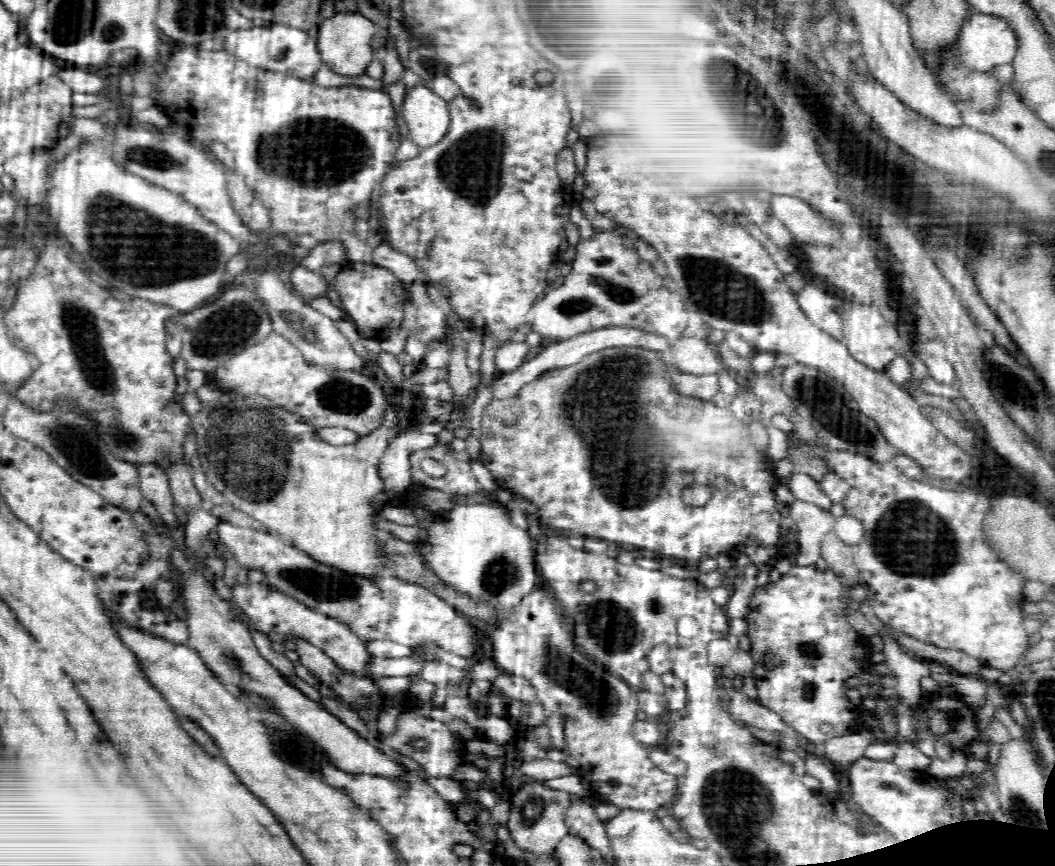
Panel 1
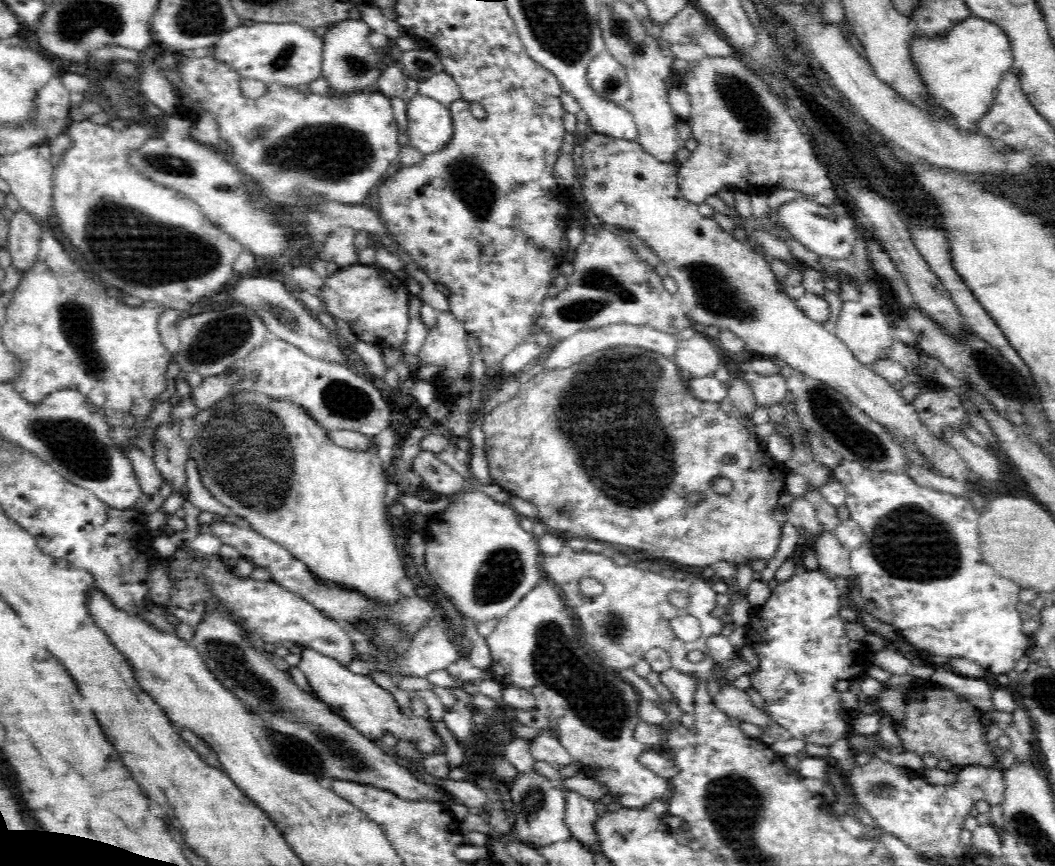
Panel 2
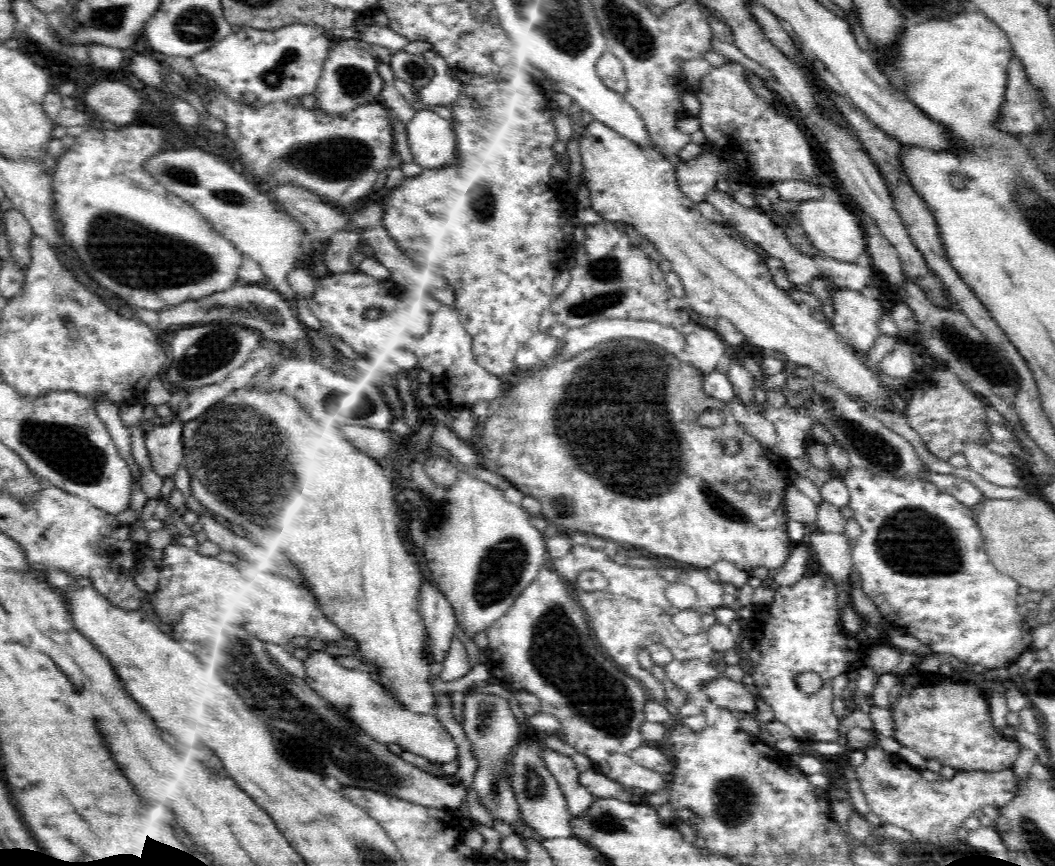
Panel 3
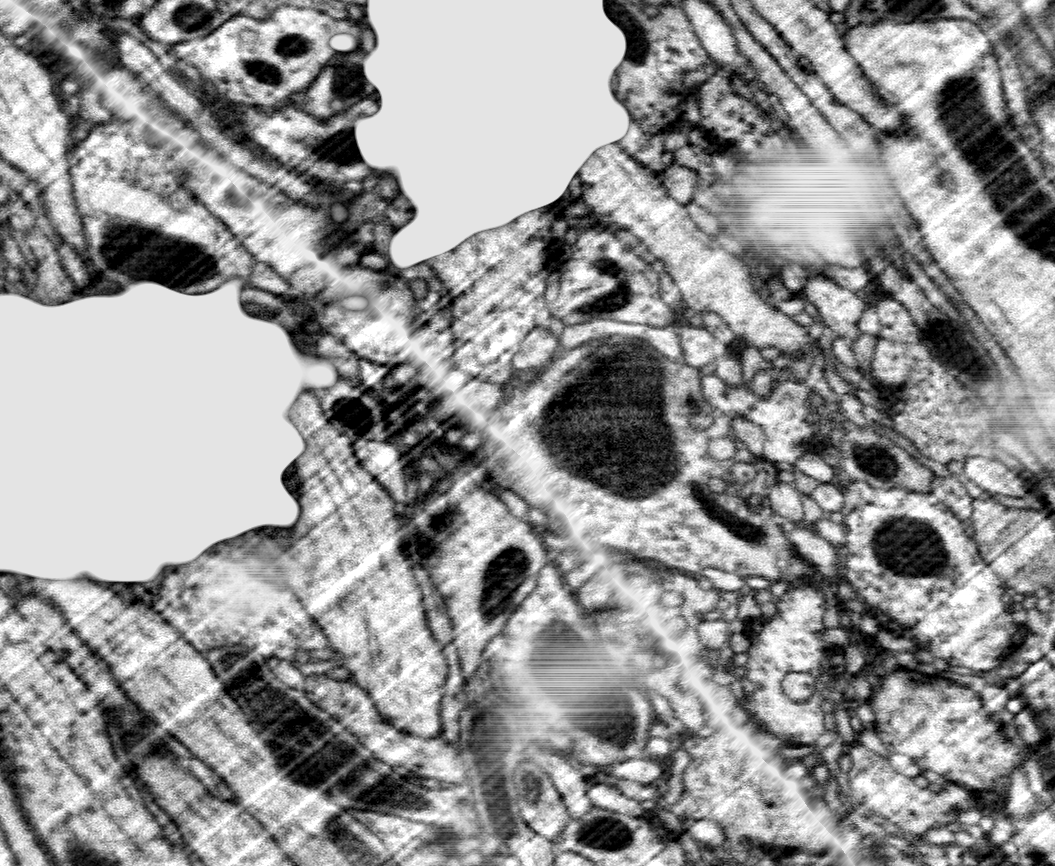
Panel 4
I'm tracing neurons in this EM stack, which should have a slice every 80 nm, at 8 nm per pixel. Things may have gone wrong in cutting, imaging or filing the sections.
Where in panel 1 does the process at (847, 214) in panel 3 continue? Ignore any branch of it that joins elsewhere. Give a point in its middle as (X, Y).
(808, 226)

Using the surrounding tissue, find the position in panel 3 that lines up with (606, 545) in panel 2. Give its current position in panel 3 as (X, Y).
(609, 539)

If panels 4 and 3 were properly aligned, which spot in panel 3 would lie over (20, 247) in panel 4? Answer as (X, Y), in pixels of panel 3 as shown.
(12, 247)

